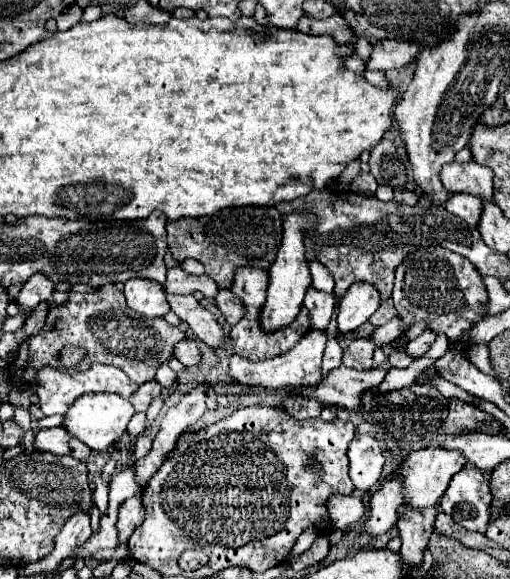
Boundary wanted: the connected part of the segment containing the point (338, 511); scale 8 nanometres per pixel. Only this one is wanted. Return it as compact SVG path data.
M332 494L328 498L328 516L334 528L344 530L346 526L362 520L364 516L364 504L360 498L354 496L344 496L344 494Z

